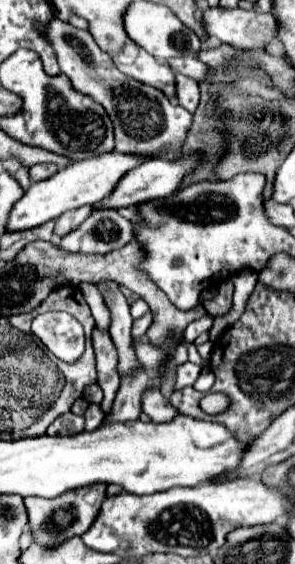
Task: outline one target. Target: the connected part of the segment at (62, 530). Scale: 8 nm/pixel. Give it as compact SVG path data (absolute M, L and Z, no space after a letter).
M93 483L93 485L85 485L85 487L77 487L71 491L65 491L59 497L53 499L43 499L43 497L25 497L25 509L27 509L27 517L29 517L29 531L33 535L33 541L41 547L59 547L61 543L65 543L71 537L79 537L83 535L91 523L95 521L105 495L107 485L105 483Z

